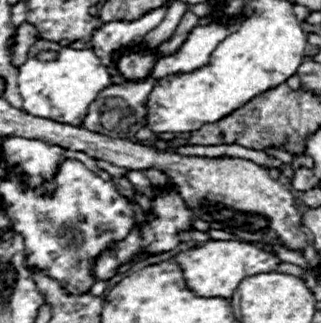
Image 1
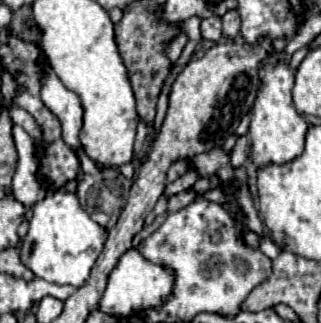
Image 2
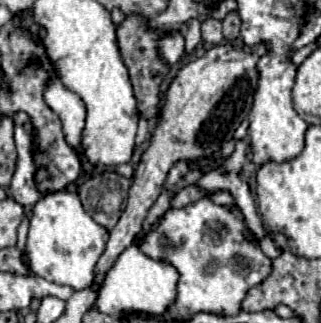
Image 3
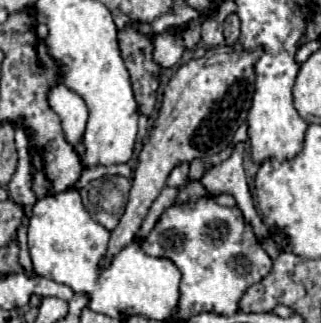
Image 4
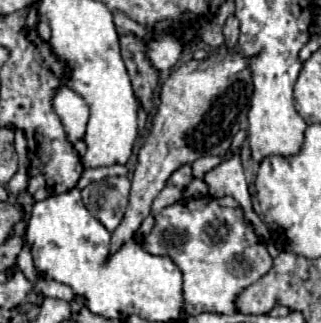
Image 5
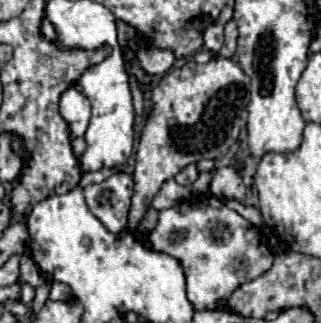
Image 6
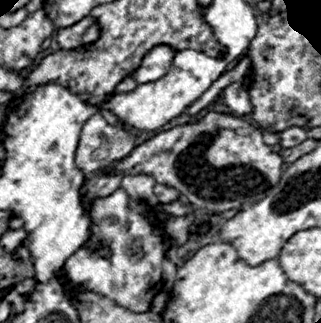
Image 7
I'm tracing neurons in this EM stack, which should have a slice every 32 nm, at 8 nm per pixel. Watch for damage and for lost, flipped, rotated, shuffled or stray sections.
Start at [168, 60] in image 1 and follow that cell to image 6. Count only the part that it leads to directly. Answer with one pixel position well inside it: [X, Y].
[75, 109]

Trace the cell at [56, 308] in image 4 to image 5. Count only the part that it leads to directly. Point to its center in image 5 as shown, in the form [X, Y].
[54, 311]

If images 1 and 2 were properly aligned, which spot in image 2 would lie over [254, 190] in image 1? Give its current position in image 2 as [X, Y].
[209, 77]

